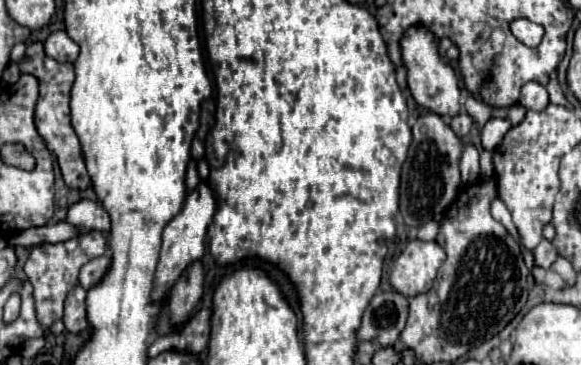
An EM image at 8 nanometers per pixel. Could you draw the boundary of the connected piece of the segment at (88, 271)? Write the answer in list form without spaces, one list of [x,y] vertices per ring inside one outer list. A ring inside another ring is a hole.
[[[100,256],[100,258],[94,258],[90,260],[88,264],[82,266],[82,272],[80,272],[80,284],[84,290],[90,290],[94,286],[98,286],[102,282],[102,278],[106,276],[106,272],[110,270],[110,256]]]

